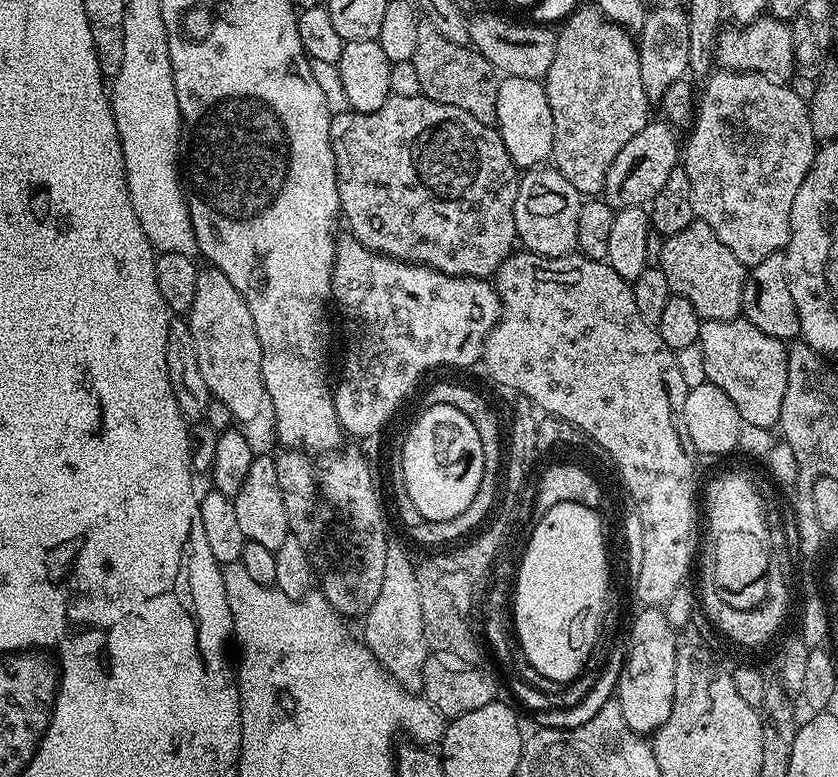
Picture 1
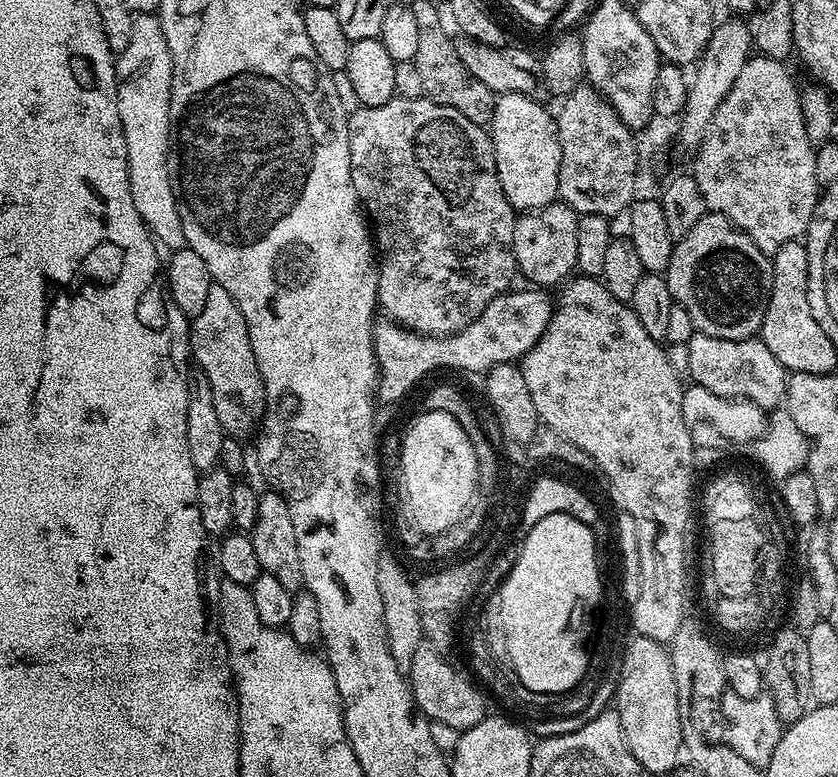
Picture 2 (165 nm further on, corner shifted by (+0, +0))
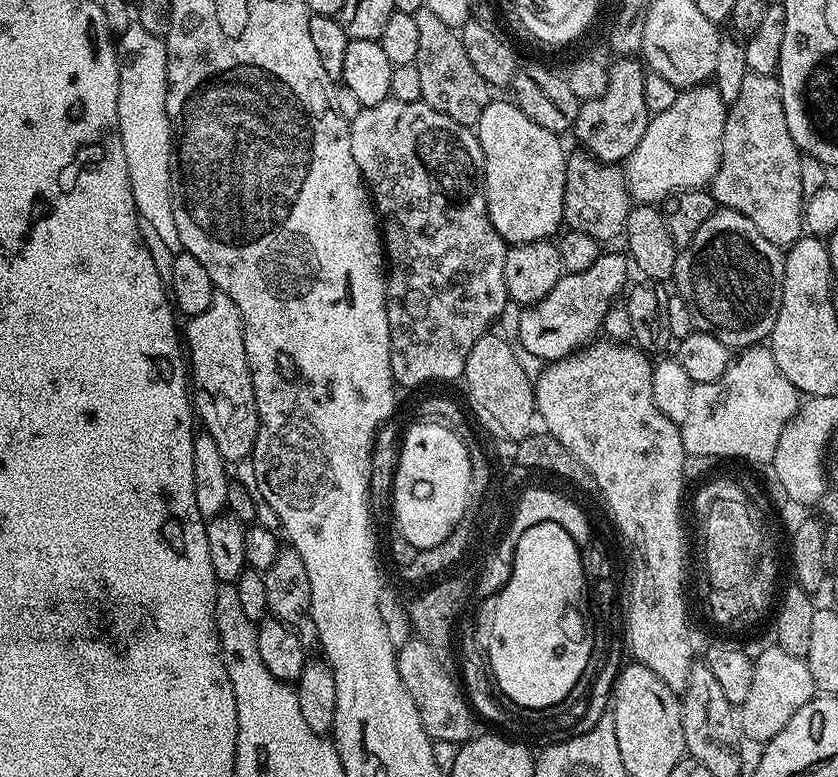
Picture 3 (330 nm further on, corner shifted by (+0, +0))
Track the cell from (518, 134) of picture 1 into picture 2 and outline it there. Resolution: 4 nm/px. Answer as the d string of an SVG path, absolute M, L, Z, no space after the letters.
M526 94L497 95L494 118L490 125L502 194L506 194L510 206L520 214L545 208L558 196L560 139L556 129L556 116L548 113L540 102L537 97Z

